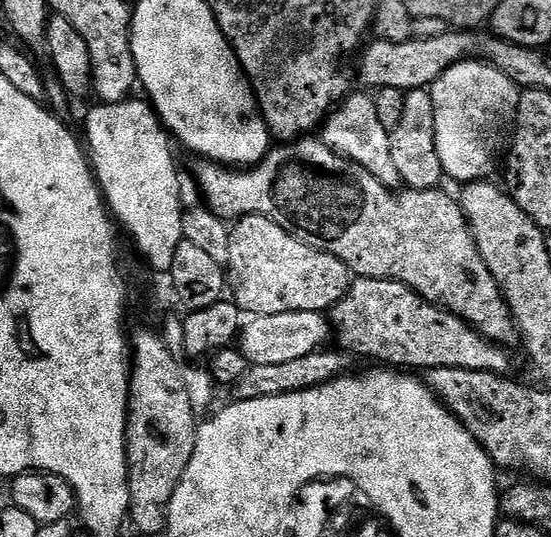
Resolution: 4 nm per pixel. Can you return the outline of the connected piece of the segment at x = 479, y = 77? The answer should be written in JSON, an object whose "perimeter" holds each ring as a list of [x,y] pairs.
{"perimeter":[[[468,60],[446,70],[429,89],[435,109],[437,156],[443,165],[444,175],[459,182],[458,184],[470,184],[486,179],[490,175],[487,173],[494,168],[495,161],[499,158],[499,149],[502,146],[504,149],[505,139],[513,122],[515,106],[519,102],[517,87],[495,66],[489,66],[486,62],[478,60]]]}

